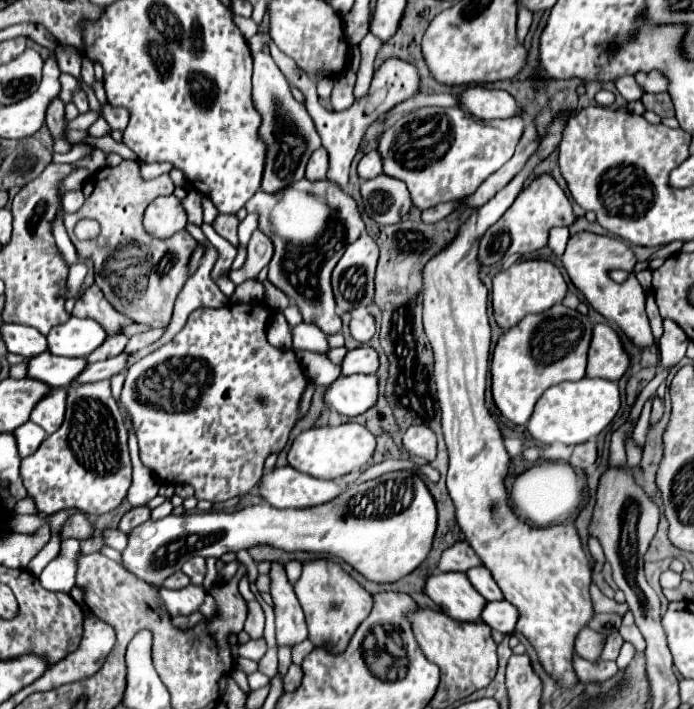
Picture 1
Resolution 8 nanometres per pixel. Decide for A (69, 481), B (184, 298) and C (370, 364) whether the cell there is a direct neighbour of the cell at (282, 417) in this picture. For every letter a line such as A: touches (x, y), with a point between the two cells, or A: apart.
A: touches (119, 407)
B: touches (192, 312)
C: apart

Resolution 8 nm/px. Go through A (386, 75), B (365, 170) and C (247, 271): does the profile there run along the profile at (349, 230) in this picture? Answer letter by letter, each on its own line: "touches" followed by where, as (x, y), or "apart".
A: touches (335, 184)
B: apart
C: touches (271, 240)

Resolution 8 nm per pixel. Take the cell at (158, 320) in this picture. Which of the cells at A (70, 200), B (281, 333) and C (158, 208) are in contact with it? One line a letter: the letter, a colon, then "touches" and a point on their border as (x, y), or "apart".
A: touches (80, 206)
B: apart
C: touches (151, 233)

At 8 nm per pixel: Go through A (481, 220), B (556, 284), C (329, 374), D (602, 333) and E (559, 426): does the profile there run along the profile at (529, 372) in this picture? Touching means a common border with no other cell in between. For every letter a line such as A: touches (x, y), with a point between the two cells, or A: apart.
A: touches (489, 363)
B: touches (532, 313)
C: apart
D: touches (587, 350)
E: touches (546, 389)

